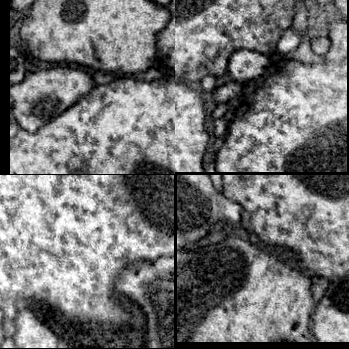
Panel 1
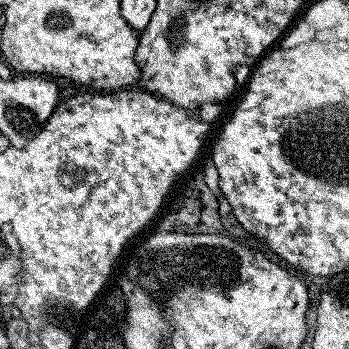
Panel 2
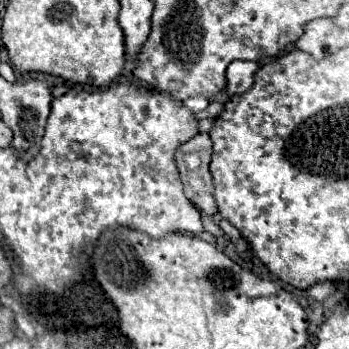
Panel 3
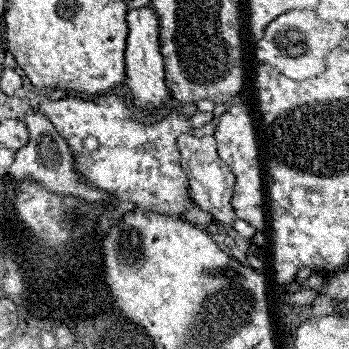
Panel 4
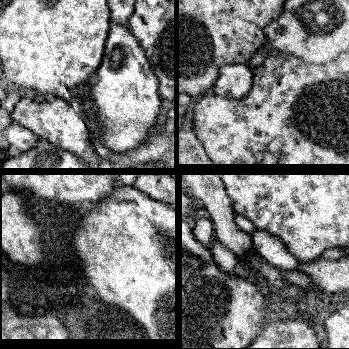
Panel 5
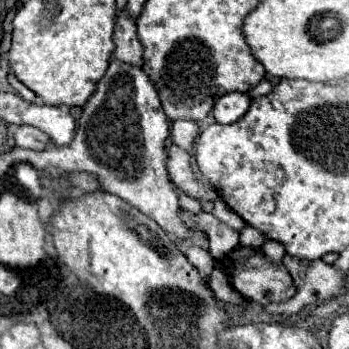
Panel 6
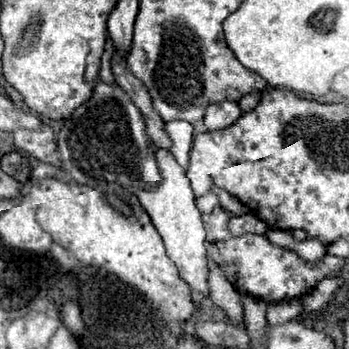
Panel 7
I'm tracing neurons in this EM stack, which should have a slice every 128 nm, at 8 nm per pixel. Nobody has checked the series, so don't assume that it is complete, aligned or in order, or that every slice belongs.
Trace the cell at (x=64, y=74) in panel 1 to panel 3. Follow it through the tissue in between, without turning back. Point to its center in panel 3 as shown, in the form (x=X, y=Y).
(x=24, y=107)

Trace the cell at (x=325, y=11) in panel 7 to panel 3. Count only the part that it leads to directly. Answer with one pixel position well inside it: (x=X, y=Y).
(x=321, y=38)

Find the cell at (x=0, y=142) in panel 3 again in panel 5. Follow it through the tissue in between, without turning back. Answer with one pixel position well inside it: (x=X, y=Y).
(x=18, y=136)

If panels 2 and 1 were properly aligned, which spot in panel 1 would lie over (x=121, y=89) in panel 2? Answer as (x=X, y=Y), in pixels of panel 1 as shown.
(x=131, y=78)

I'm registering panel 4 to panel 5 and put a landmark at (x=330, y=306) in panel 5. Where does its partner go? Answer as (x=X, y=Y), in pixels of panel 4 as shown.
(x=305, y=317)

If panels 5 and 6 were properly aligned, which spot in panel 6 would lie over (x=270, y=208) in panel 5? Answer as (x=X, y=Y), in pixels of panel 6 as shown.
(x=267, y=217)

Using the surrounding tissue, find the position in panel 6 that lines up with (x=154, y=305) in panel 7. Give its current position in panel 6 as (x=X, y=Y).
(x=143, y=308)

